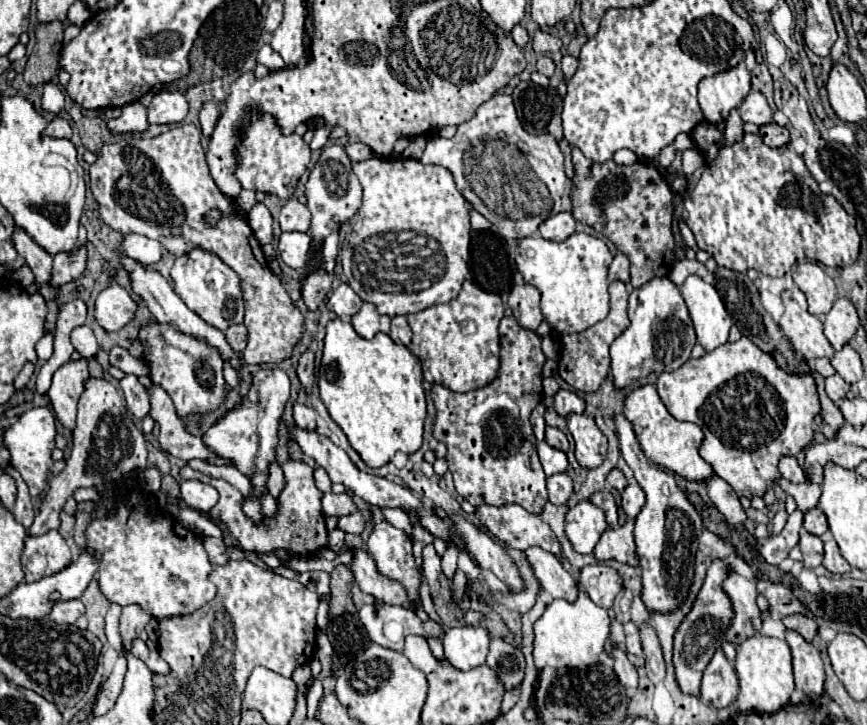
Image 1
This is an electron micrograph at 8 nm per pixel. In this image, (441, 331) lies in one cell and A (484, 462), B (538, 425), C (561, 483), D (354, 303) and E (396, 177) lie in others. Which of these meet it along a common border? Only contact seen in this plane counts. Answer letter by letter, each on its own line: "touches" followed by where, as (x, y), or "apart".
A: touches (487, 383)
B: apart
C: apart
D: apart
E: touches (442, 302)

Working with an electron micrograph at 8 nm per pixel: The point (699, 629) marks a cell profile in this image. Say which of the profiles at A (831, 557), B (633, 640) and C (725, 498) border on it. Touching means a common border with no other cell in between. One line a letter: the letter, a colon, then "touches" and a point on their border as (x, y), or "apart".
A: apart
B: apart
C: apart

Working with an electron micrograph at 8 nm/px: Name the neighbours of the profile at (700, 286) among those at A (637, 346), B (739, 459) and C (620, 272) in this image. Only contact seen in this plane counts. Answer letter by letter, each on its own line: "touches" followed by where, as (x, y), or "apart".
A: touches (688, 313)
B: touches (716, 347)
C: apart

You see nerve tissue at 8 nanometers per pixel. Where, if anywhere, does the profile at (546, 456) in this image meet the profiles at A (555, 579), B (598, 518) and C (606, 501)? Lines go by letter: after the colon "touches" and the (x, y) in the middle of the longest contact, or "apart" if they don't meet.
A: apart
B: apart
C: apart

